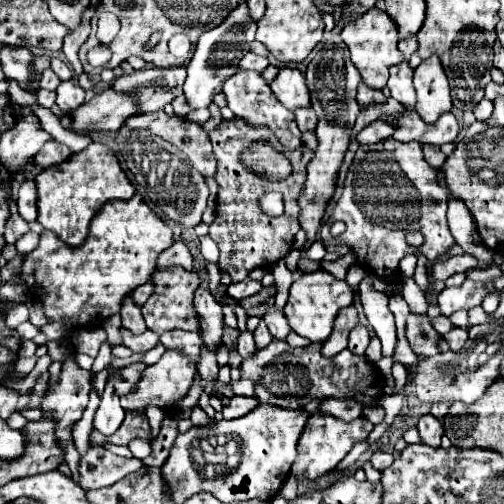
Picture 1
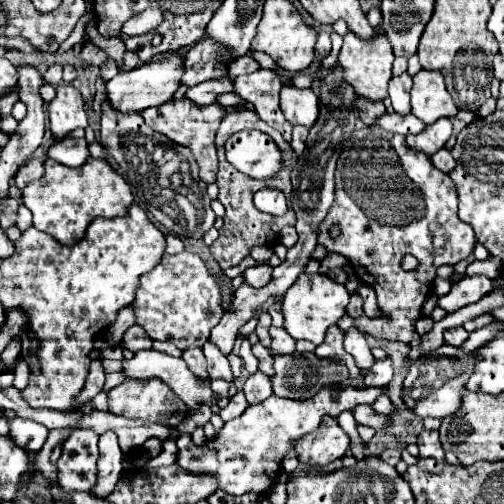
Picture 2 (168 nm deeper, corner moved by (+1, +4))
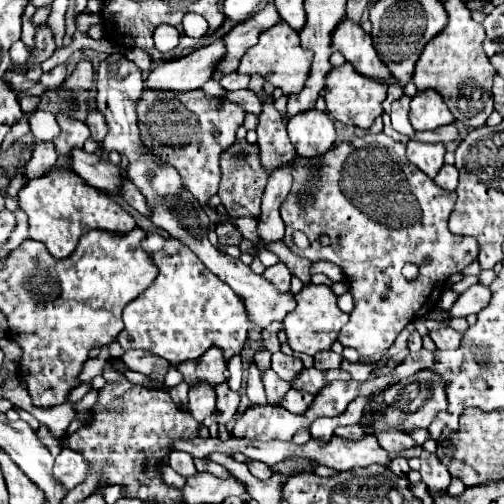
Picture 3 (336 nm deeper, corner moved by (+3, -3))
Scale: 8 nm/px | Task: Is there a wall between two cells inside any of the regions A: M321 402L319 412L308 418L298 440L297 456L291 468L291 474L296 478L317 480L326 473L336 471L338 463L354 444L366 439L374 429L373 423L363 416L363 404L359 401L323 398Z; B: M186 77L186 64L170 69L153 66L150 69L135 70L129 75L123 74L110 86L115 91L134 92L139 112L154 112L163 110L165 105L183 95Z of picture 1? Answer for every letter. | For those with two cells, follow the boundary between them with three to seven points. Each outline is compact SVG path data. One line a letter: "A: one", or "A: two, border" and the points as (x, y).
A: two, border (319, 412), (327, 412), (346, 421), (363, 416)
B: one

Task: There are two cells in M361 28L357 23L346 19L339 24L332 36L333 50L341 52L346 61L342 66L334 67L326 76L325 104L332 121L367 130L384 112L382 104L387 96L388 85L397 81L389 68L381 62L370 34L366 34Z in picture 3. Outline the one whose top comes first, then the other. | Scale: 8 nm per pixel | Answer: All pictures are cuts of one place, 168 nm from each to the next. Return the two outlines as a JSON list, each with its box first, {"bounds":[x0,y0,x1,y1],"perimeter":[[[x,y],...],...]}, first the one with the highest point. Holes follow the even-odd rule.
[{"bounds":[332,20,396,85],"perimeter":[[[343,20],[332,36],[333,50],[341,52],[346,62],[361,76],[388,85],[396,83],[389,68],[377,55],[370,34],[361,28],[357,23]]]},{"bounds":[326,61,388,130],"perimeter":[[[345,61],[342,66],[334,67],[326,76],[326,109],[331,115],[332,121],[336,120],[345,125],[367,130],[384,112],[382,104],[387,96],[387,87],[388,84],[361,76],[352,68],[351,64]]]}]

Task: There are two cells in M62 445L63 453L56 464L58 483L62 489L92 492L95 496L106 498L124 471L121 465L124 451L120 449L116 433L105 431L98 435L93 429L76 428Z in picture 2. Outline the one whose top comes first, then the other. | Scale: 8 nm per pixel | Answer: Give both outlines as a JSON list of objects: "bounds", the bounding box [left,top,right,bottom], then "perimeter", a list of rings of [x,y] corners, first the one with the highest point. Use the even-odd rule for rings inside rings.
[{"bounds":[56,428,98,492],"perimeter":[[[76,428],[62,445],[63,453],[56,464],[58,483],[65,491],[92,492],[97,485],[98,433],[89,428]]]},{"bounds":[92,431,124,498],"perimeter":[[[113,431],[98,435],[99,459],[97,464],[97,485],[92,489],[95,496],[106,498],[112,492],[118,478],[123,474],[121,465],[124,451],[120,449],[118,438]]]}]

